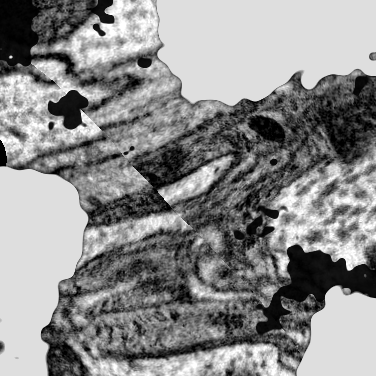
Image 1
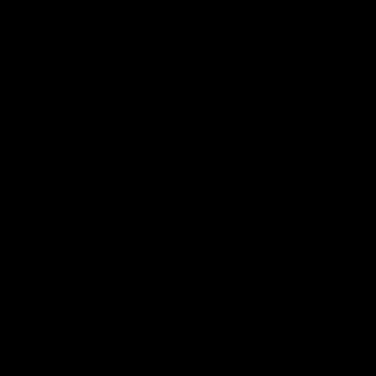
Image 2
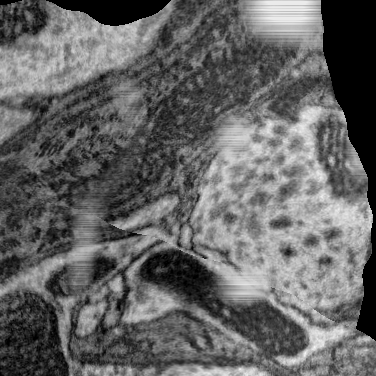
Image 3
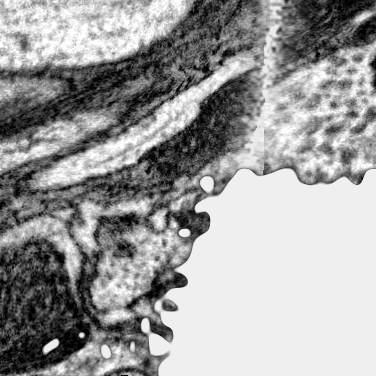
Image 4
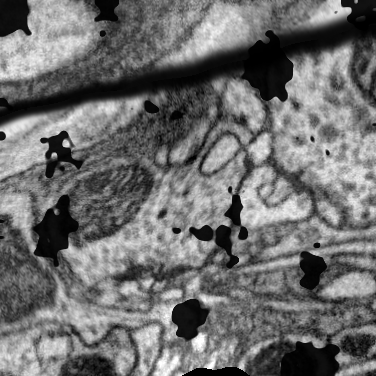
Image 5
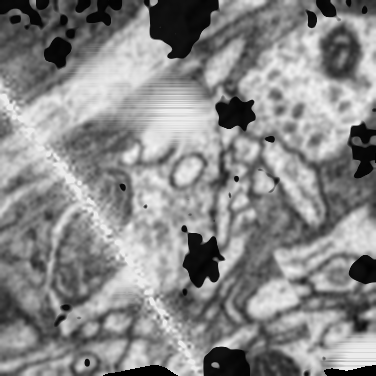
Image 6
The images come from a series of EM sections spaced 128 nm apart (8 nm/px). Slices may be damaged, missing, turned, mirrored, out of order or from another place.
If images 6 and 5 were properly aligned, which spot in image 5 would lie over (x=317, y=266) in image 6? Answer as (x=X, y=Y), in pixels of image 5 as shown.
(x=348, y=276)

